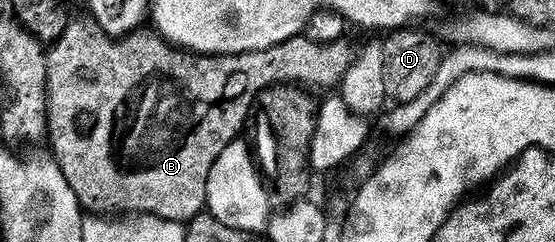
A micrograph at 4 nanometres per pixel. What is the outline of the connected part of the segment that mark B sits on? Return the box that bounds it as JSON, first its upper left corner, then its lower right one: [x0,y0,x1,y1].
[46,16,353,223]

